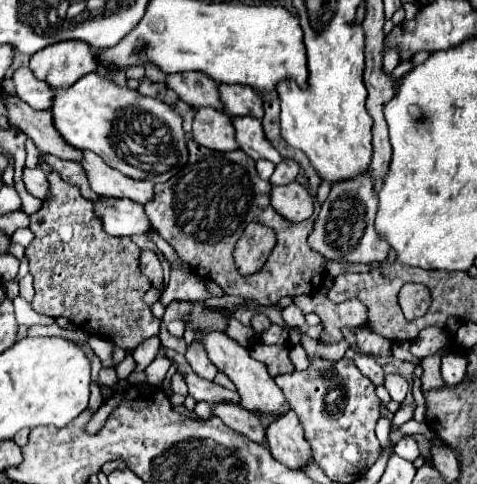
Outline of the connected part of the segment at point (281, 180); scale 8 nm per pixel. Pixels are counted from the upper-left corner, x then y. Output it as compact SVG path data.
M283 158L277 166L275 166L275 172L273 176L269 178L271 184L289 184L295 180L295 176L299 174L299 164L295 160L289 160L289 158Z

